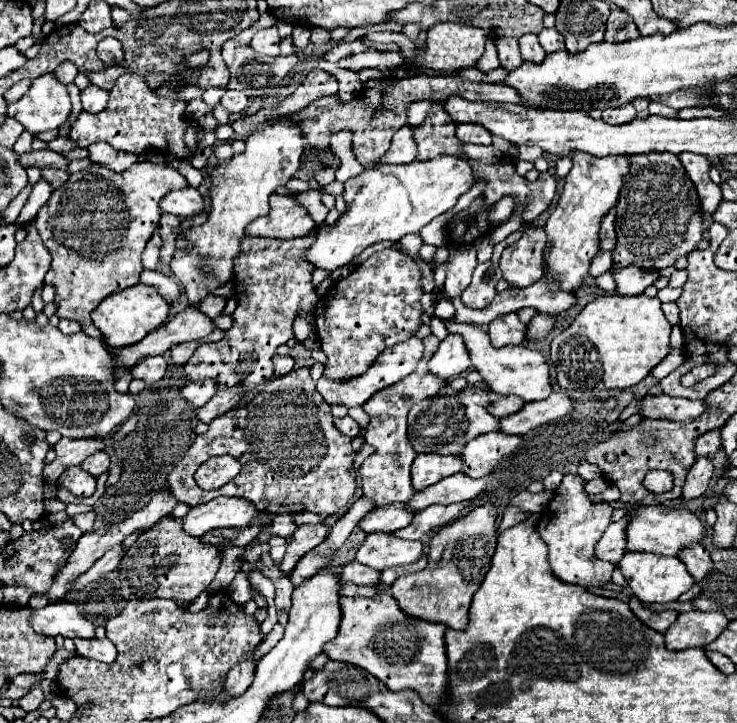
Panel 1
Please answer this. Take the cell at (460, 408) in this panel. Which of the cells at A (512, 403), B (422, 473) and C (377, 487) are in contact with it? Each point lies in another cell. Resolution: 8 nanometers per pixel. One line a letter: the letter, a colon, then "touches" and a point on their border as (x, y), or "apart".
A: touches (490, 411)
B: touches (439, 453)
C: touches (409, 412)

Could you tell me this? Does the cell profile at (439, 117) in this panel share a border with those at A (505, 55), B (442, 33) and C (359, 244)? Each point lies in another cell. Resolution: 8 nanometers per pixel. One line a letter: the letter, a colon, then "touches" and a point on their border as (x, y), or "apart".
A: apart
B: apart
C: touches (440, 155)

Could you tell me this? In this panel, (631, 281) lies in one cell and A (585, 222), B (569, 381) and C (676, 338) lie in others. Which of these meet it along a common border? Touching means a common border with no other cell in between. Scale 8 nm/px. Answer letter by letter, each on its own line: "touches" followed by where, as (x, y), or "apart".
A: apart
B: touches (628, 295)
C: apart

